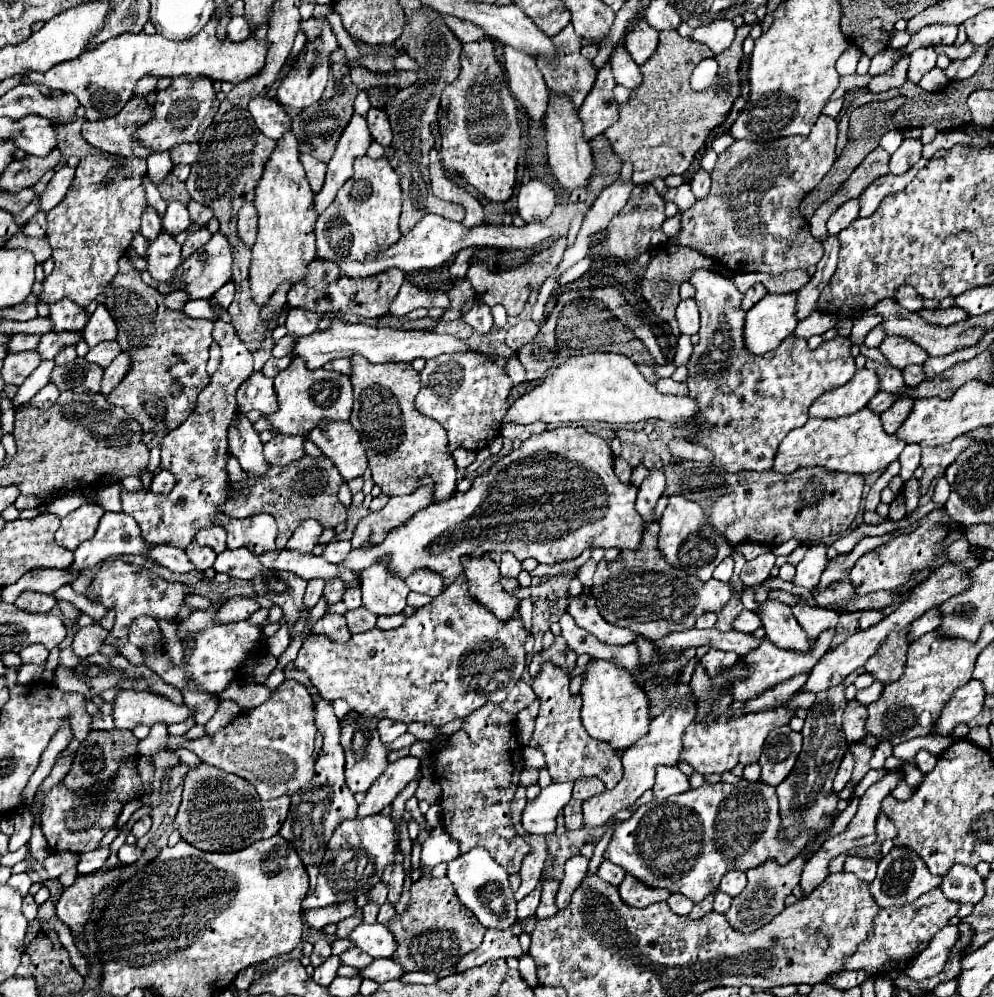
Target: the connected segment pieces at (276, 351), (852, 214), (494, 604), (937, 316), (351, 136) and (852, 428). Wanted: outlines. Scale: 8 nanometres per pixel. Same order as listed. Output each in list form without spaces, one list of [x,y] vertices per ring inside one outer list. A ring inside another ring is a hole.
[[[287,334],[283,338],[275,343],[275,346],[272,350],[272,355],[274,357],[282,357],[291,353],[292,346],[296,342],[297,338],[294,338],[292,334]]]
[[[852,198],[848,202],[844,202],[830,218],[828,218],[828,232],[834,236],[838,234],[840,230],[844,230],[846,226],[850,226],[856,218],[858,218],[858,212],[860,212],[860,198]]]
[[[464,556],[464,576],[468,578],[470,598],[482,606],[488,606],[496,618],[508,622],[520,606],[520,600],[508,594],[500,586],[498,564],[488,556]]]
[[[952,306],[952,308],[944,308],[944,310],[920,310],[920,316],[926,318],[928,324],[936,324],[936,326],[952,326],[956,322],[962,322],[968,318],[968,312],[964,308]]]
[[[354,112],[348,126],[342,132],[342,136],[336,142],[334,156],[328,162],[324,188],[314,196],[314,206],[316,206],[318,214],[322,214],[328,208],[328,204],[334,200],[338,188],[352,176],[352,162],[356,156],[366,154],[370,140],[372,140],[372,136],[370,136],[366,118],[360,116],[358,112]]]
[[[860,410],[852,416],[836,418],[836,420],[822,420],[810,418],[802,428],[792,430],[778,446],[774,458],[774,472],[788,474],[800,466],[826,466],[830,470],[850,472],[850,474],[872,474],[888,468],[892,462],[898,460],[906,442],[898,440],[894,434],[886,434],[880,416],[872,414],[870,410]]]

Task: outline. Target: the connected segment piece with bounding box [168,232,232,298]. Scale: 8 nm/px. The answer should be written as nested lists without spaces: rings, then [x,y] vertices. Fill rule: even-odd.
[[[216,232],[206,246],[182,262],[182,272],[168,284],[188,294],[188,298],[212,298],[212,294],[230,280],[232,246],[226,236]]]

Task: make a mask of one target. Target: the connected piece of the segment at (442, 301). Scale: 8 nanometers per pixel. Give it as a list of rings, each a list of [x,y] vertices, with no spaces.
[[[406,280],[390,306],[390,314],[406,316],[416,308],[448,308],[448,296],[442,290],[424,290]]]

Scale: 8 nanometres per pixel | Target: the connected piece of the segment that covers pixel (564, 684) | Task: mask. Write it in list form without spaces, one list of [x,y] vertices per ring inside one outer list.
[[[544,664],[540,674],[532,680],[532,690],[536,692],[536,696],[540,698],[540,712],[536,716],[536,728],[534,728],[534,740],[538,742],[538,750],[544,754],[546,758],[546,768],[552,776],[552,782],[566,782],[566,780],[578,780],[578,778],[588,778],[588,776],[596,776],[600,778],[608,788],[614,788],[620,778],[622,778],[622,762],[620,762],[620,754],[616,754],[616,750],[612,750],[608,746],[608,742],[596,742],[596,738],[592,738],[582,722],[580,722],[580,706],[582,706],[582,698],[580,696],[572,696],[568,690],[570,678],[566,672],[562,672],[560,668],[556,668],[554,664]]]

